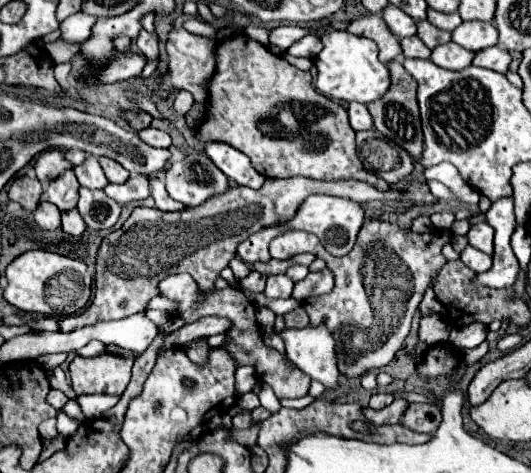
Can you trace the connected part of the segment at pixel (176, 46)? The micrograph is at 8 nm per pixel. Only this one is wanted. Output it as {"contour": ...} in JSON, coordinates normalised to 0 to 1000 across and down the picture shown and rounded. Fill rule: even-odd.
{"contour":[[[324,59],[316,89],[313,89],[313,110],[316,110],[316,156],[298,169],[298,178],[286,186],[298,207],[316,207],[324,190],[354,190],[369,216],[384,216],[388,190],[380,186],[380,173],[399,161],[403,152],[403,85],[388,85],[380,76],[365,76],[350,68],[347,59]]]}

